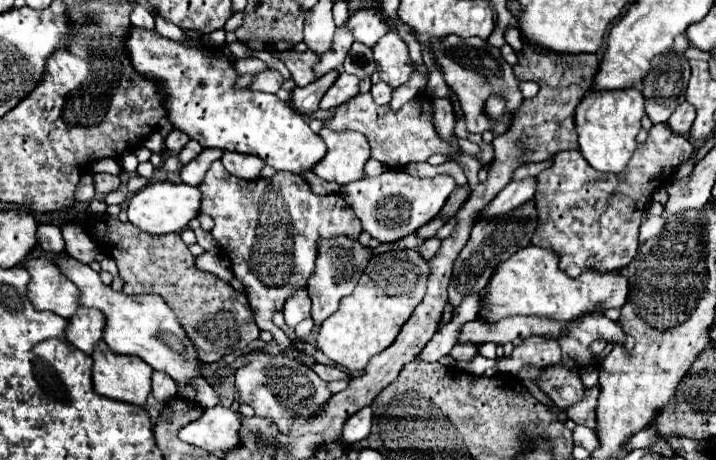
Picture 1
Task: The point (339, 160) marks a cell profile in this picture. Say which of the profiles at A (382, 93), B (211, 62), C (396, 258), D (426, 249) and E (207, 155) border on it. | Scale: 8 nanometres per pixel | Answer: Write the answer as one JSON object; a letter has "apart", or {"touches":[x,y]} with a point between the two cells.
{"A":"apart","B":{"touches":[325,152]},"C":"apart","D":"apart","E":"apart"}

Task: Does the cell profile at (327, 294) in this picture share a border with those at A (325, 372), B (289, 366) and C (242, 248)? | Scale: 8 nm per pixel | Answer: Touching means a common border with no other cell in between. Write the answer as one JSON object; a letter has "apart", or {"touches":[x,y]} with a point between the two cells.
{"A":"apart","B":"apart","C":{"touches":[317,250]}}

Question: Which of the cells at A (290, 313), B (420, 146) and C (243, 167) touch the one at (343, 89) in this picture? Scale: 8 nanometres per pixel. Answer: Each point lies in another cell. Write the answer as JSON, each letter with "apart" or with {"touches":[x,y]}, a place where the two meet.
{"A":"apart","B":{"touches":[348,101]},"C":"apart"}

